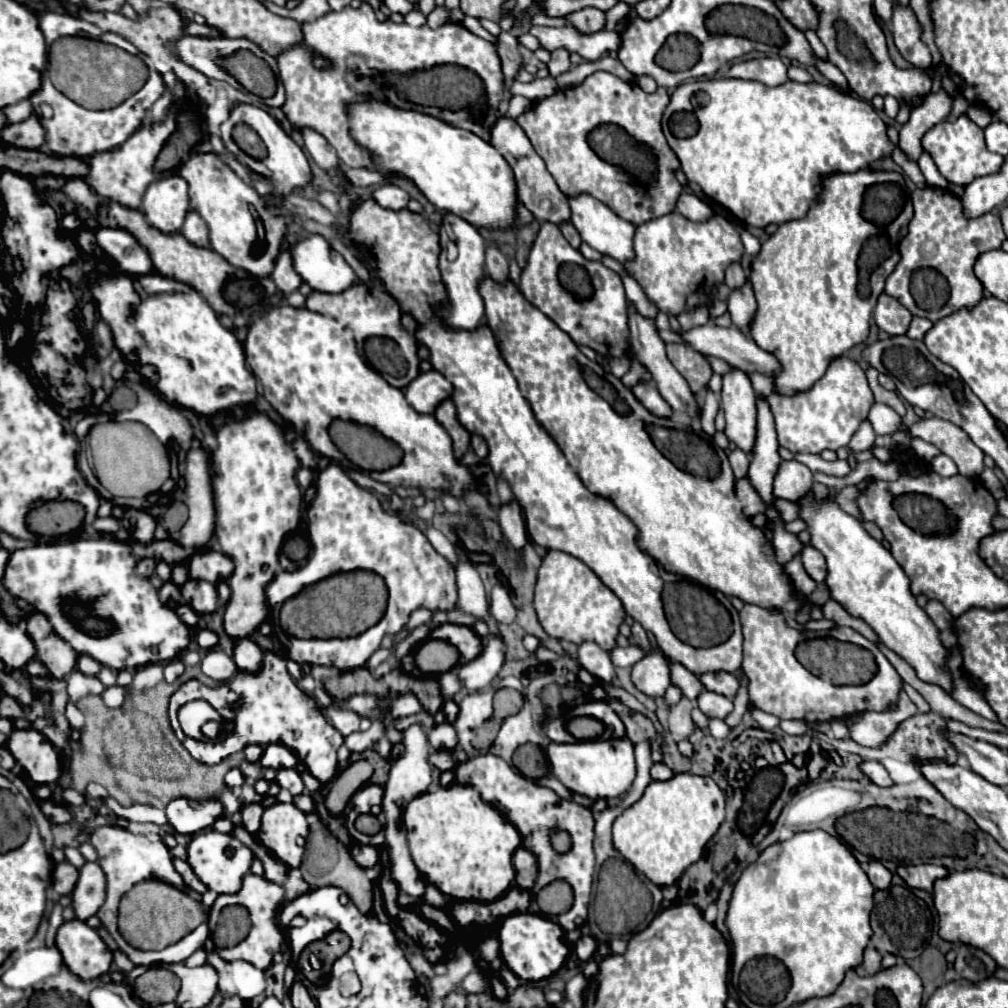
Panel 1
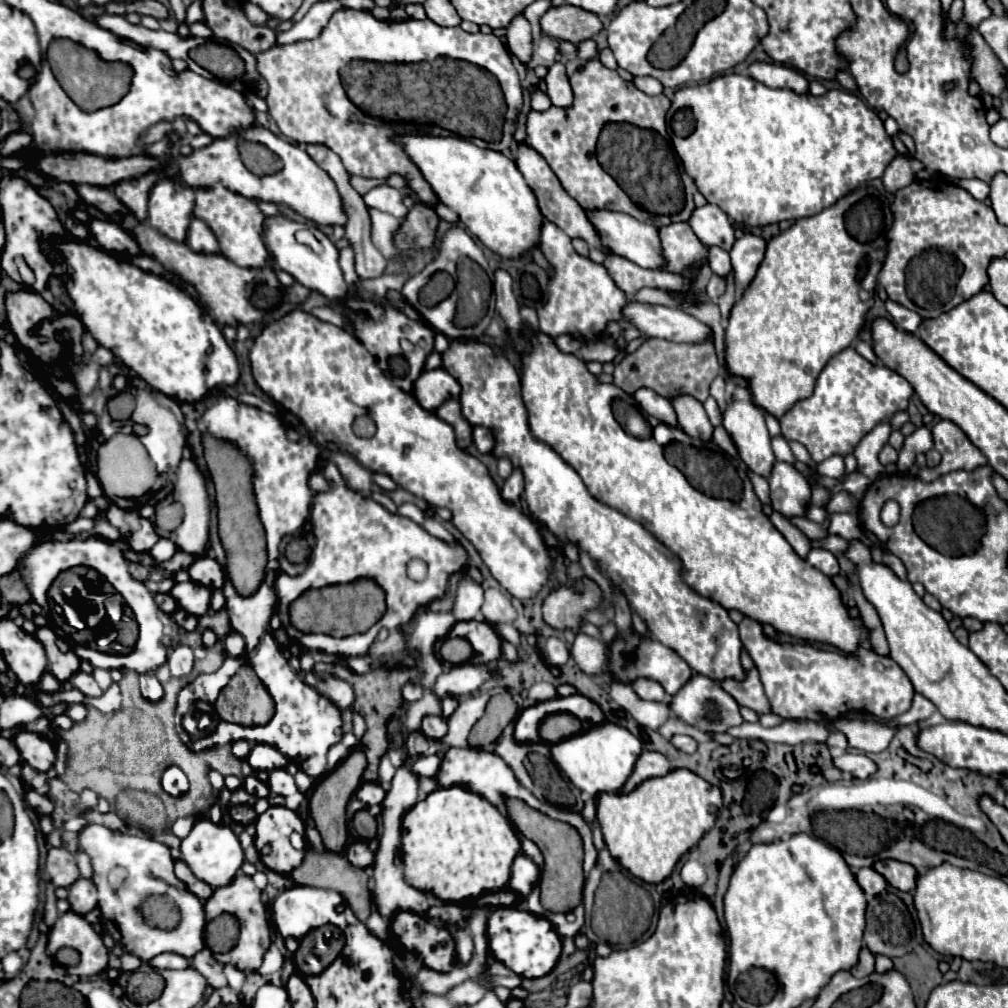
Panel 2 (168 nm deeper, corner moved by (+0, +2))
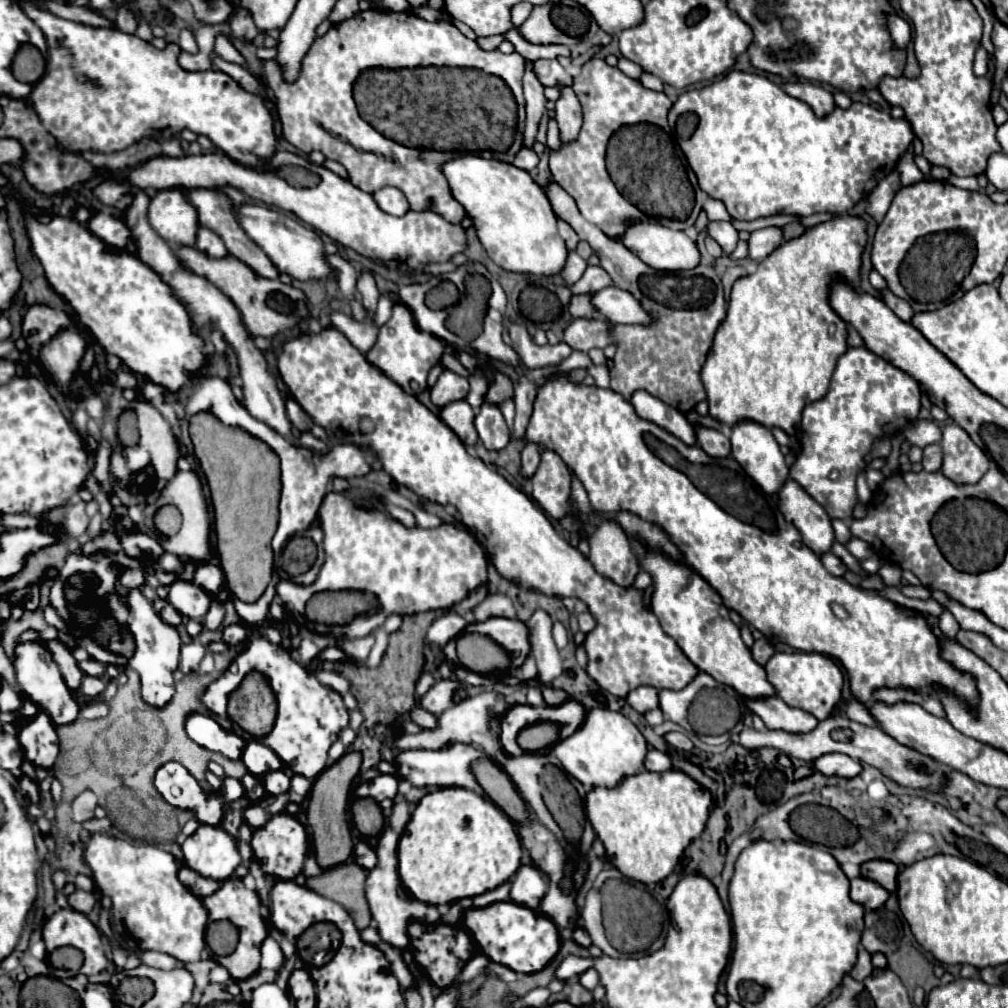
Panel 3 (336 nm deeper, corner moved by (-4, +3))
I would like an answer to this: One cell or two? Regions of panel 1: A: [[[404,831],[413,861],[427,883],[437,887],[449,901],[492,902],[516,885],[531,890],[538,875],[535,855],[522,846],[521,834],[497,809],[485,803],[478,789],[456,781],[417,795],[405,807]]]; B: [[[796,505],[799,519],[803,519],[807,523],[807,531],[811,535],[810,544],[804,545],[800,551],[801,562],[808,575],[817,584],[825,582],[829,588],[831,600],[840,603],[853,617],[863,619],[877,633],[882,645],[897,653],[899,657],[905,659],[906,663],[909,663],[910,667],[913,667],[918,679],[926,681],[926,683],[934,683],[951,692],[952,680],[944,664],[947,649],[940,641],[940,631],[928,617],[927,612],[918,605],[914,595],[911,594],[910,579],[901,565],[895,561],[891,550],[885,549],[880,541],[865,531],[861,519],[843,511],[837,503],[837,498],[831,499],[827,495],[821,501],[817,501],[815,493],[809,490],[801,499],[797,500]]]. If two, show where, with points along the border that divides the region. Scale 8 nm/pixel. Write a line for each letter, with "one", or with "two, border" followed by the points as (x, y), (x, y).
A: two, border (522, 846), (514, 851), (511, 858), (515, 884)
B: two, border (809, 544), (814, 546), (825, 560), (825, 581)

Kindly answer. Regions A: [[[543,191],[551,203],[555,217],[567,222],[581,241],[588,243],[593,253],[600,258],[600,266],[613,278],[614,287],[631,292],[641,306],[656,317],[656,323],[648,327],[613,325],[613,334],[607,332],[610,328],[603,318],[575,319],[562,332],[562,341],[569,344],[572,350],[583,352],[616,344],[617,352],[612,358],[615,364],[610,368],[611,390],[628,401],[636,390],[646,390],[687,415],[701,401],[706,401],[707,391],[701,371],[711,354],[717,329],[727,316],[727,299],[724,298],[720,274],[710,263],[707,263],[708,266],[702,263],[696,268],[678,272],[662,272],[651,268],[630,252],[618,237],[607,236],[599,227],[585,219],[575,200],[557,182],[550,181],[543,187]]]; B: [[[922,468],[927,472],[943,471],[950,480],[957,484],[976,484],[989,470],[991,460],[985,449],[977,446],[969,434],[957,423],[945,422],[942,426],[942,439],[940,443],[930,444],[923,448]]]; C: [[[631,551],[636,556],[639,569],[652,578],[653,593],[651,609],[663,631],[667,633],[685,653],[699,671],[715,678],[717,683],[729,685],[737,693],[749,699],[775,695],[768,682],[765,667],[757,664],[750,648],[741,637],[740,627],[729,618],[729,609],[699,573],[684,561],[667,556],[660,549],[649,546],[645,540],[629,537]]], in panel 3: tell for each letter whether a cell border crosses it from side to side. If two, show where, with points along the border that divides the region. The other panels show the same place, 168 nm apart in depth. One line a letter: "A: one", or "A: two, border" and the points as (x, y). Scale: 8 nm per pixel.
A: one
B: two, border (940, 443), (943, 456), (941, 470)
C: one

